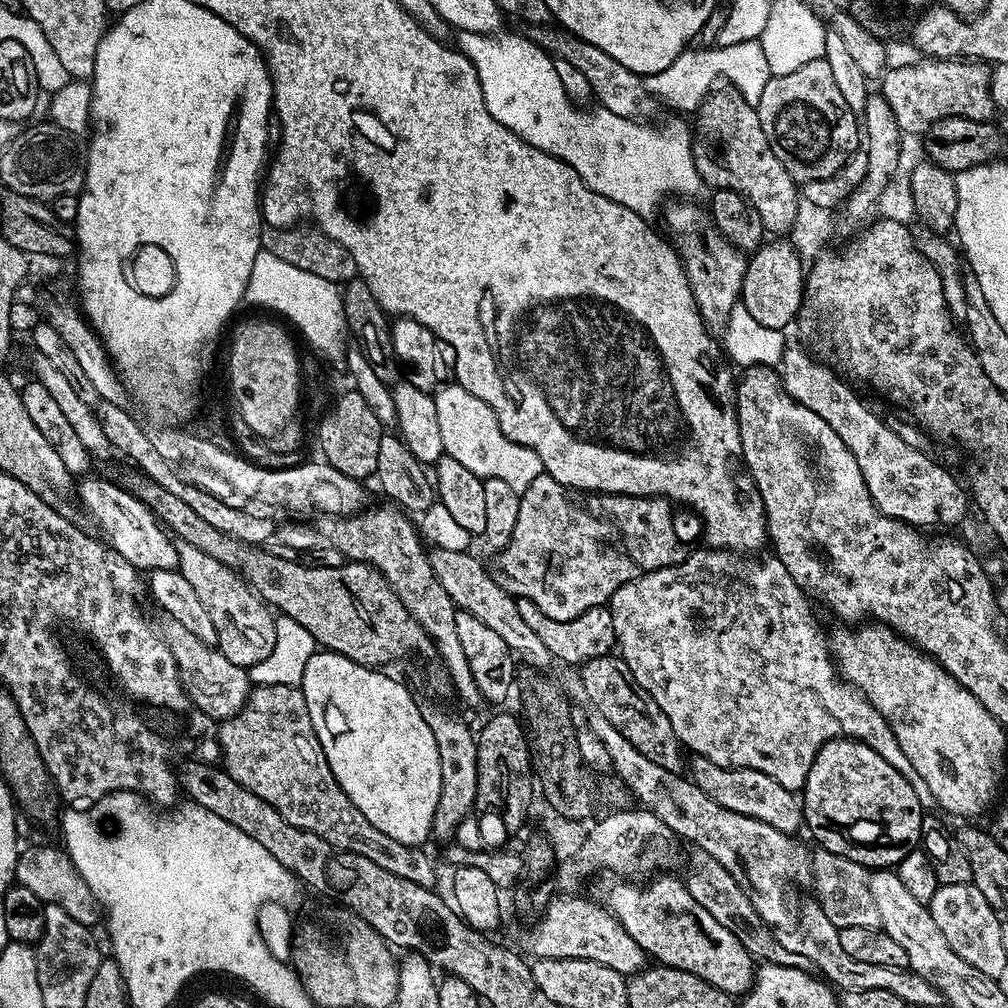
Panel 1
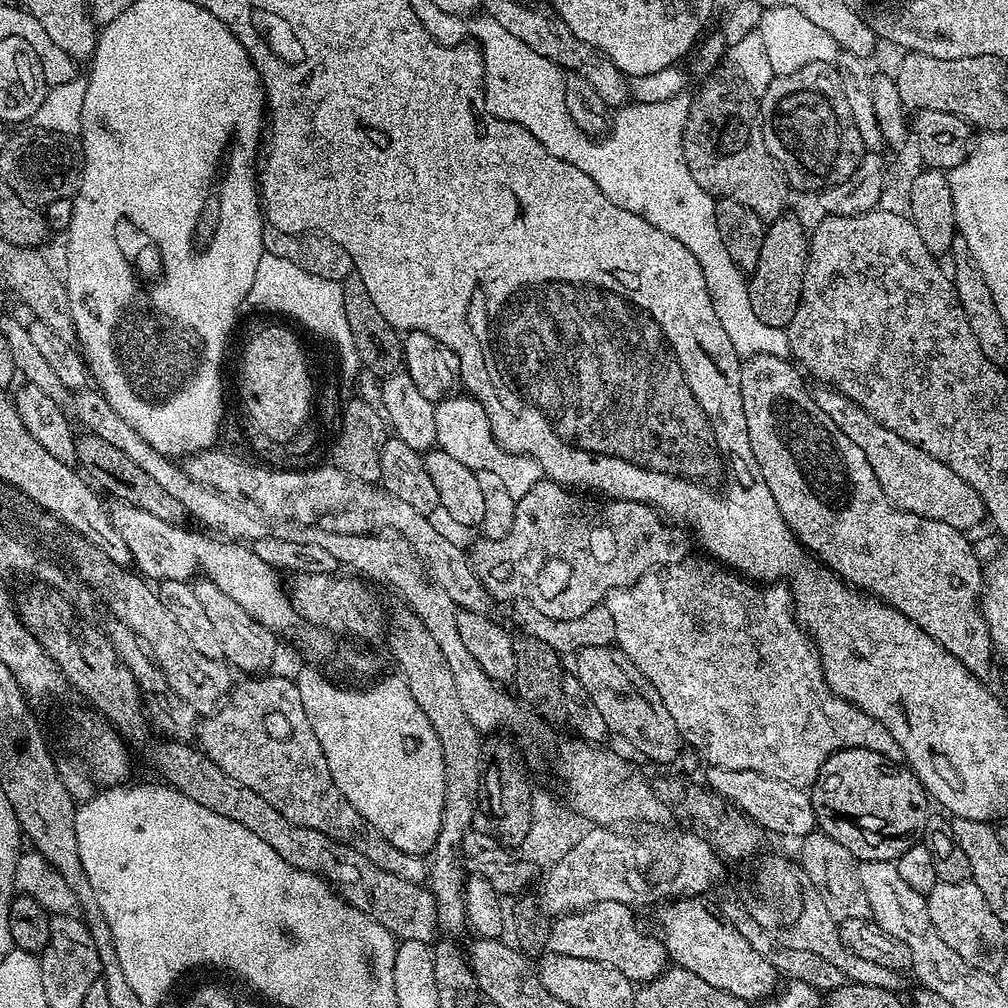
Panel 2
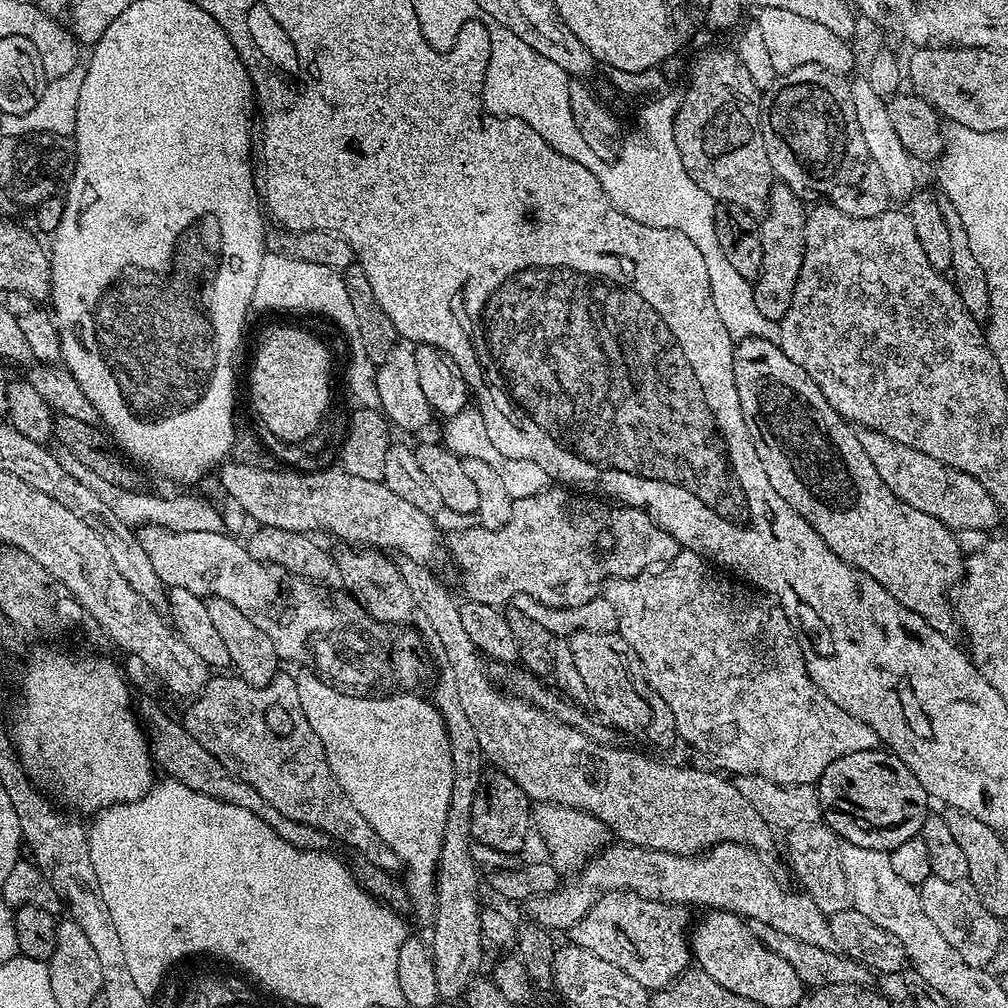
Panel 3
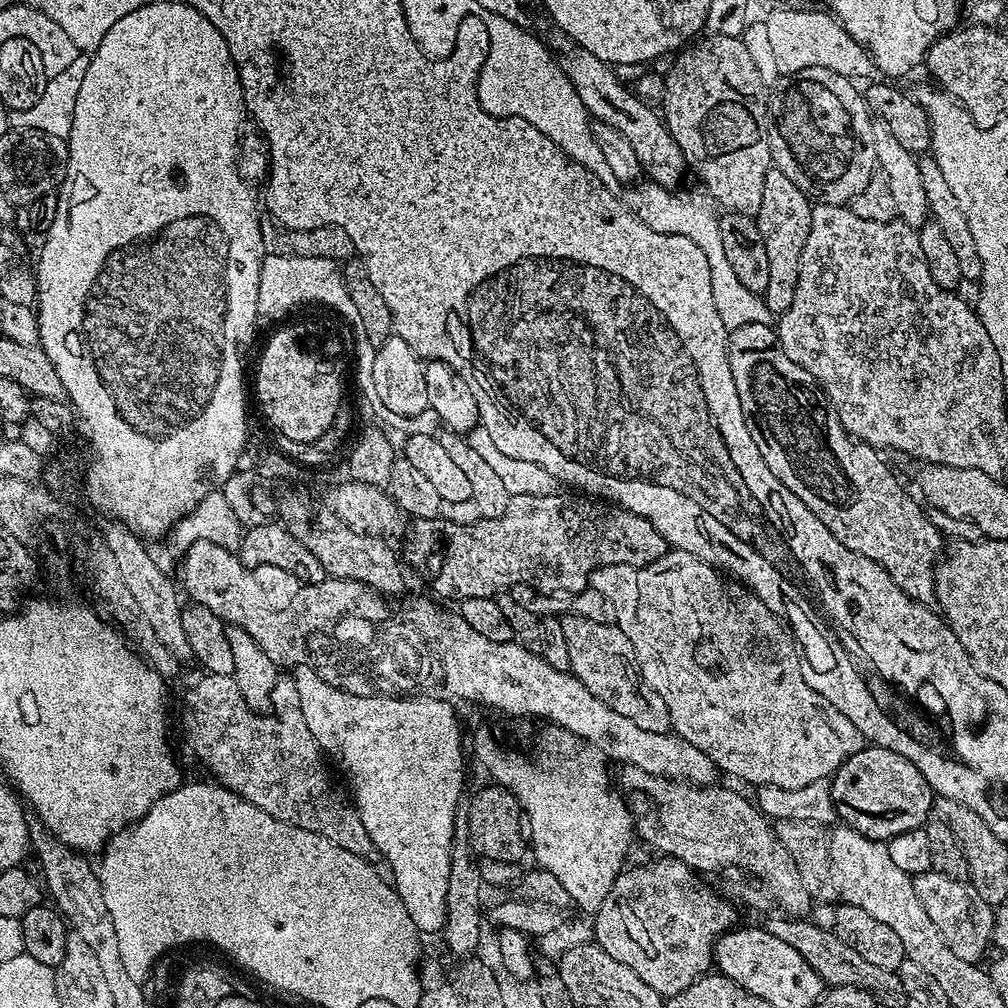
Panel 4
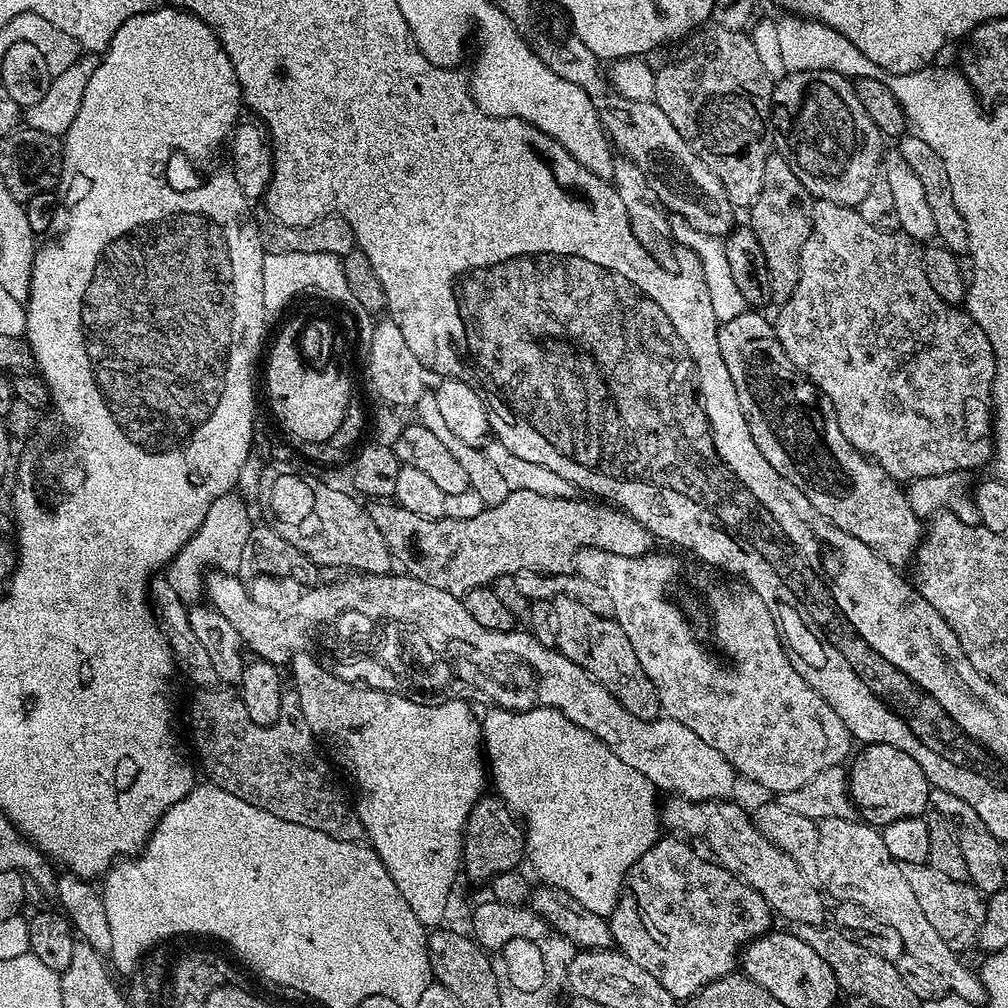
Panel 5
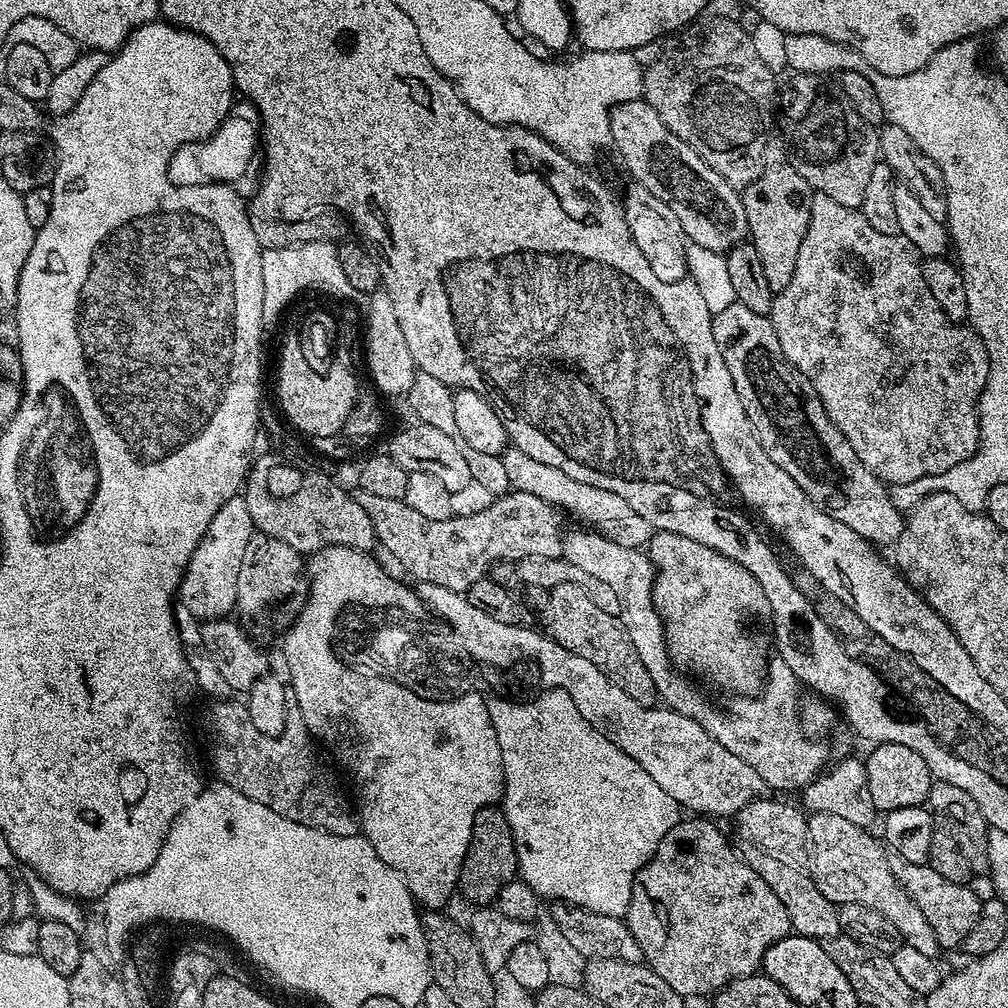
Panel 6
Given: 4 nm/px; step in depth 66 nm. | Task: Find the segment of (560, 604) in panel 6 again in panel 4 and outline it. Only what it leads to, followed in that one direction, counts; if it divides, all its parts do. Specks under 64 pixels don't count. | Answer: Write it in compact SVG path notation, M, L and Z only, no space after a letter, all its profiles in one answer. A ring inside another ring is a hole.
M571 614L561 615L559 622L569 651L570 671L596 698L606 702L610 710L622 714L622 718L630 718L630 722L635 722L642 730L666 732L671 729L670 710L666 710L666 702L662 702L658 690L642 678L634 646L630 646L630 638L626 638L620 628L615 624L590 622L590 618Z

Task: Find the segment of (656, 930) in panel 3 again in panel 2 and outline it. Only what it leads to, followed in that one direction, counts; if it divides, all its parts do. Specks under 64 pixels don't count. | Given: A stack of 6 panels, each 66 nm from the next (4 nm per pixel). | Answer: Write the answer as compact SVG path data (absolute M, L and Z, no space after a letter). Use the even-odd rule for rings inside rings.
M602 902L580 912L569 912L557 916L551 921L548 948L570 958L586 958L599 964L618 970L628 980L647 982L661 976L669 967L668 952L663 943L652 936L647 936L636 925L632 917L633 909L622 902Z

